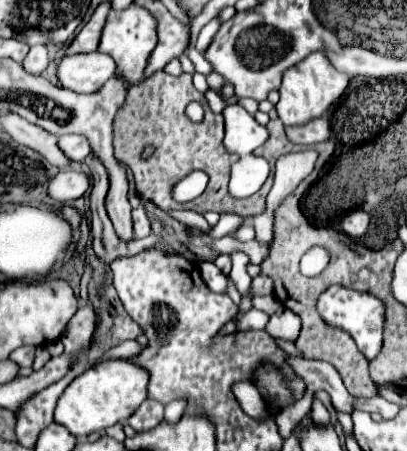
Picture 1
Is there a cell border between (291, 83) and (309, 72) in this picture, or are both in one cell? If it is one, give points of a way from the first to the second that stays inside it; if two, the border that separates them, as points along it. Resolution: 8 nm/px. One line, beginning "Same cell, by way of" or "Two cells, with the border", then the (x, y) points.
Same cell, by way of (301, 78)

